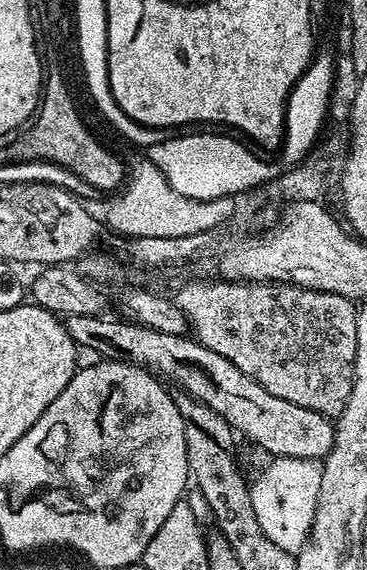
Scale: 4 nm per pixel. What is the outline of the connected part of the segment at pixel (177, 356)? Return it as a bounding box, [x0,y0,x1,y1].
[63,316,336,460]

